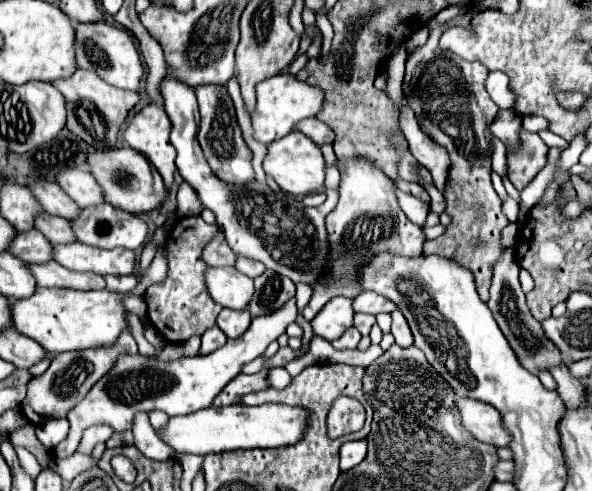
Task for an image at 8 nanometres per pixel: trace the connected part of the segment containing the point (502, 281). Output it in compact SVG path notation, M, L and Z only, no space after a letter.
M506 248L502 252L502 260L498 260L498 264L494 264L494 272L492 272L492 286L490 286L490 300L488 300L488 308L494 314L494 320L498 322L500 330L504 332L504 336L508 338L512 350L516 352L518 360L522 362L524 368L528 368L532 374L538 374L540 370L548 370L556 364L562 362L562 354L558 352L558 348L544 336L540 322L534 320L528 312L526 306L526 298L524 292L520 288L518 282L518 272L520 266L516 262L516 252L512 248Z

